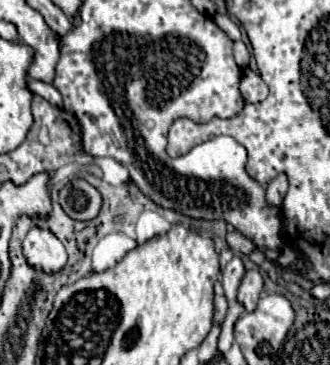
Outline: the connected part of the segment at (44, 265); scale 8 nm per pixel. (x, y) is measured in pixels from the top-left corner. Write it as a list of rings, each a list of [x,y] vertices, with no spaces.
[[[30,229],[22,241],[24,259],[30,267],[44,271],[44,273],[58,273],[66,265],[66,249],[64,245],[44,229]]]

